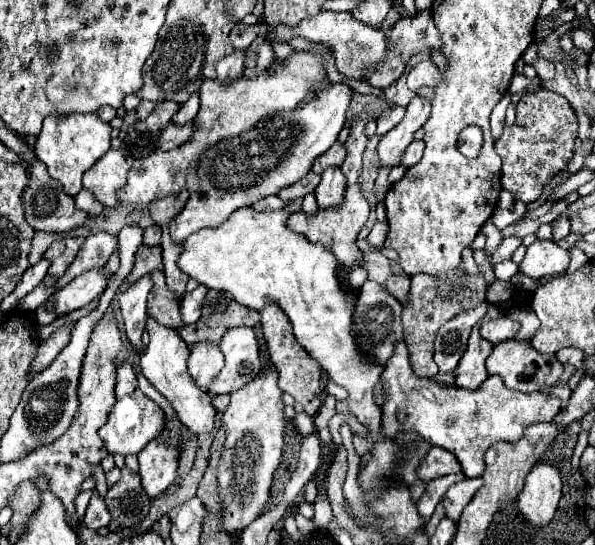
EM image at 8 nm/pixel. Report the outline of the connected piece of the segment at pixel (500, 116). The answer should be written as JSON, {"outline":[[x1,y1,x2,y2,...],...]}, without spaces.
{"outline":[[505,93,505,97,495,105,495,109,493,109,493,113,491,113,491,131,493,131,493,137,495,137,495,139,499,137,499,133,501,133,503,127,505,127,505,109,507,109,509,103,511,103,511,95]]}

